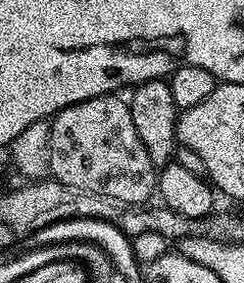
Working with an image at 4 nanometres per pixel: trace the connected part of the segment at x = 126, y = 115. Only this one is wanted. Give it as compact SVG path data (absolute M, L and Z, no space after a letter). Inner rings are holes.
M110 95L107 97L87 99L74 105L68 105L66 109L60 109L60 111L53 114L49 126L49 130L51 131L51 163L49 164L49 173L51 174L52 180L63 183L69 189L76 189L82 193L107 195L111 199L119 199L123 203L131 203L132 205L144 205L154 196L157 187L158 170L153 166L151 159L147 155L147 147L143 147L143 143L139 139L139 131L135 131L135 122L131 119L131 111L129 110L128 104L124 100L120 101L119 98L120 96Z

